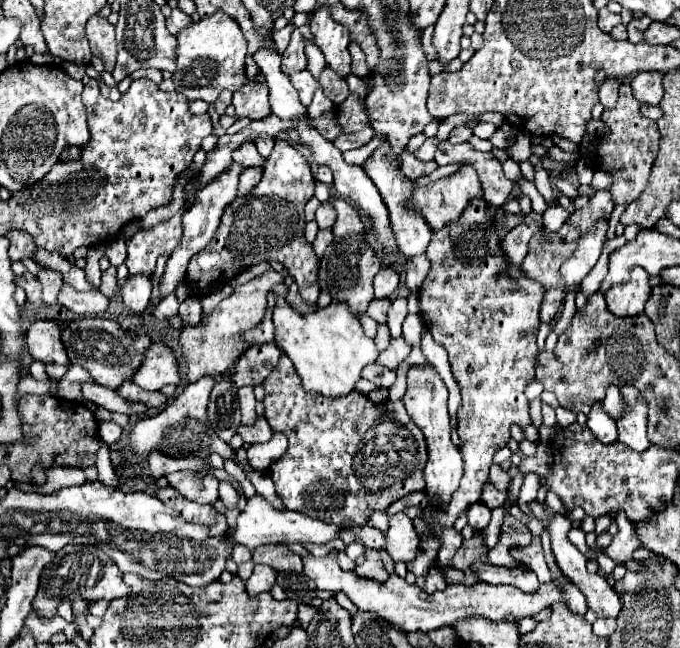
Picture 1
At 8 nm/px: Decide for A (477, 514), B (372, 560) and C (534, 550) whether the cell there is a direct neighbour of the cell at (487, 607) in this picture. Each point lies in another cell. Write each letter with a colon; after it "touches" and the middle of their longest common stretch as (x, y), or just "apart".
A: apart
B: touches (370, 579)
C: touches (546, 563)

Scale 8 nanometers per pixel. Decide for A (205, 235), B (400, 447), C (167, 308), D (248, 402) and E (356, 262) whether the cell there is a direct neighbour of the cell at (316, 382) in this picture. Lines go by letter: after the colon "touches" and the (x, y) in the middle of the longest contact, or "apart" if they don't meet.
A: apart
B: touches (308, 390)
C: apart
D: apart
E: touches (346, 305)

